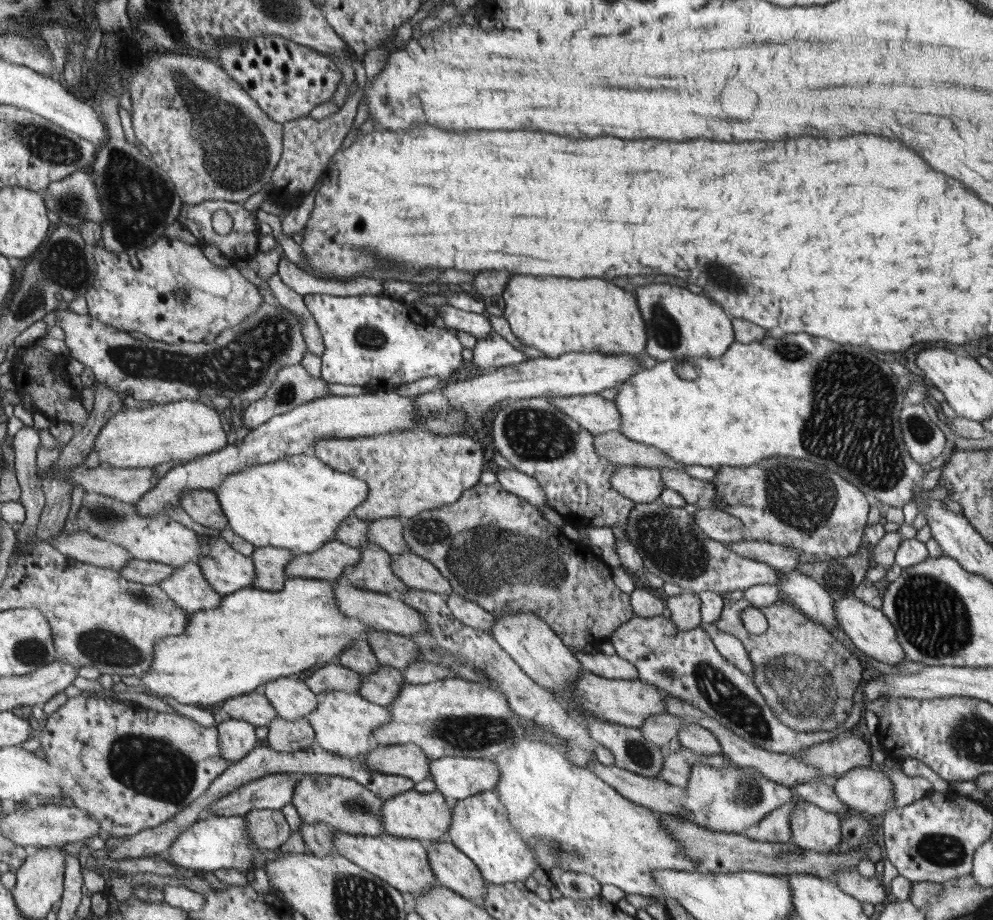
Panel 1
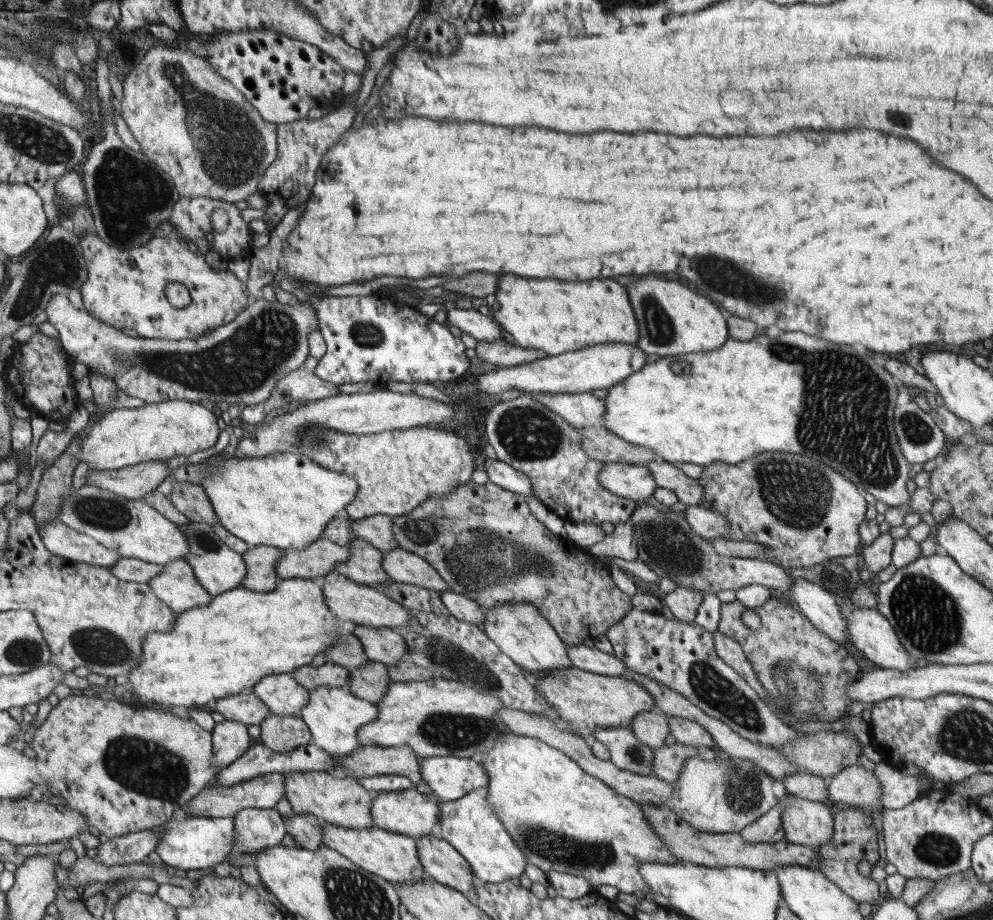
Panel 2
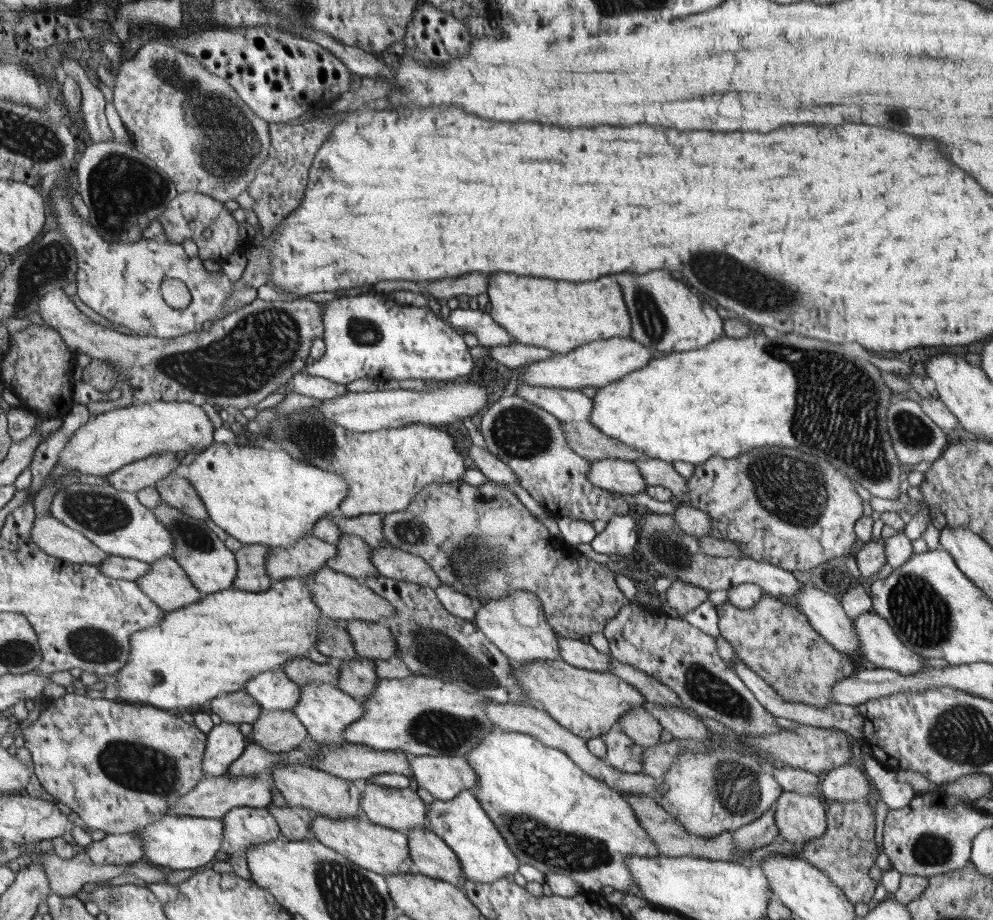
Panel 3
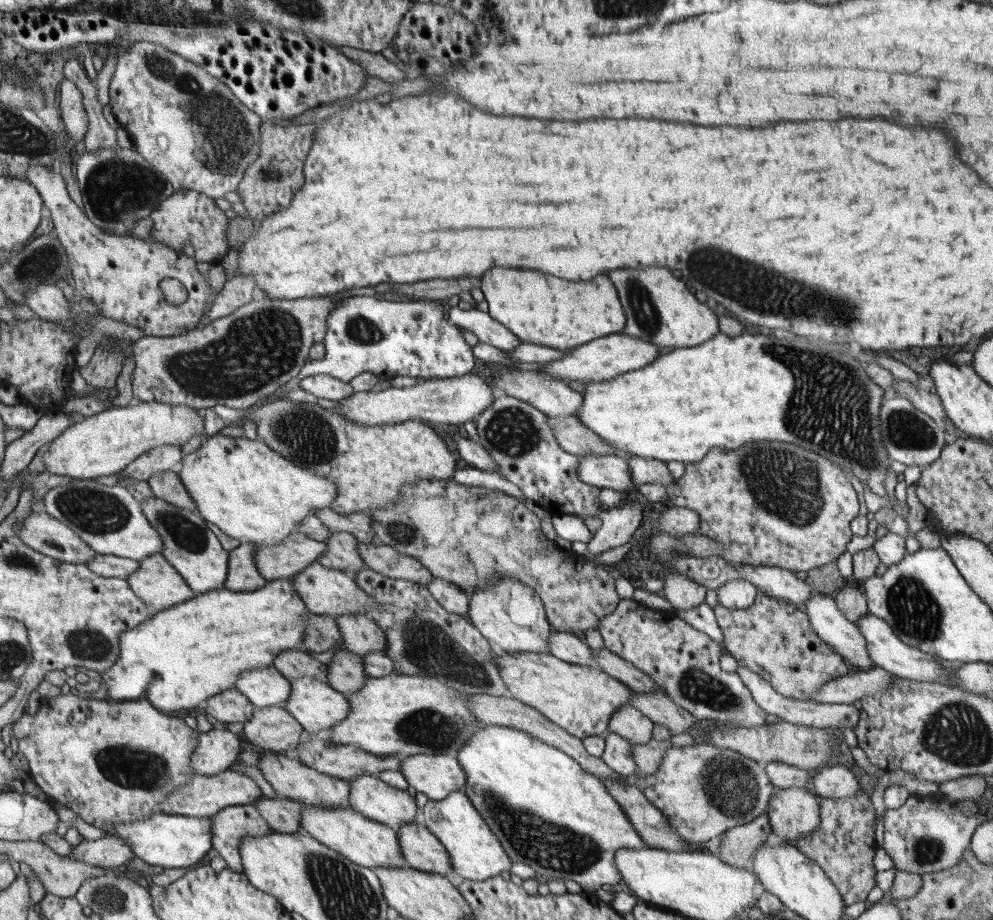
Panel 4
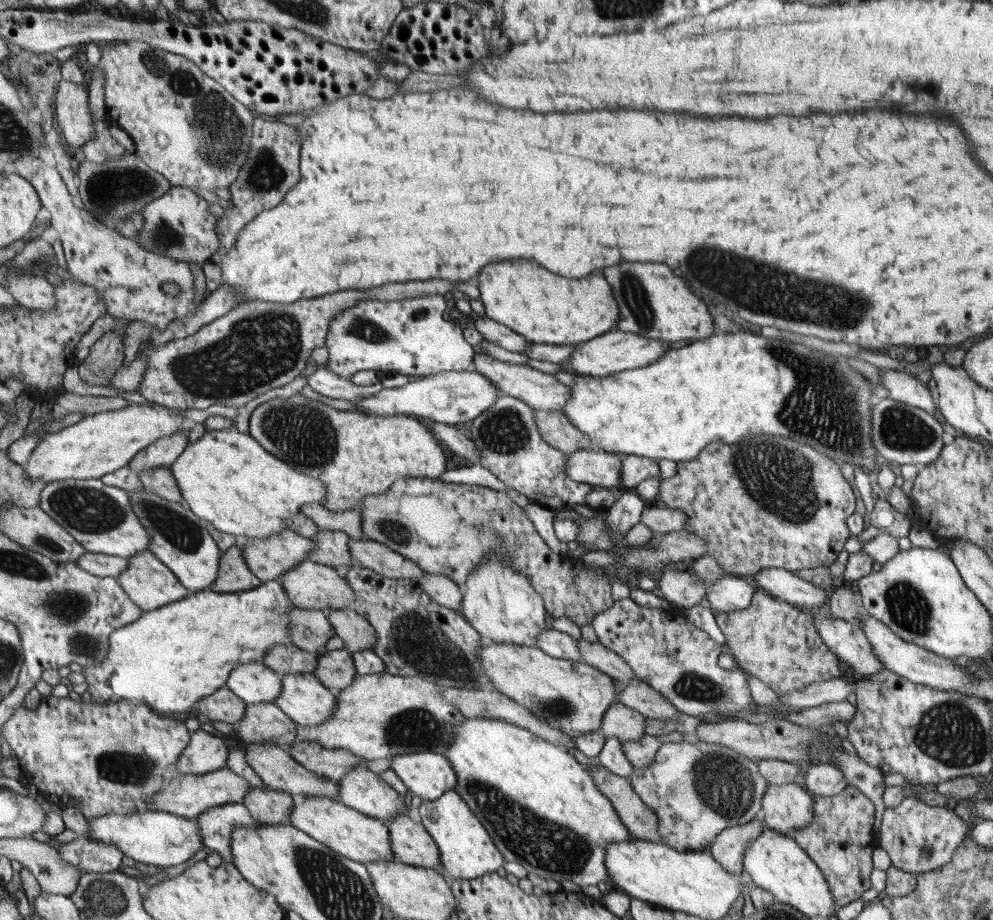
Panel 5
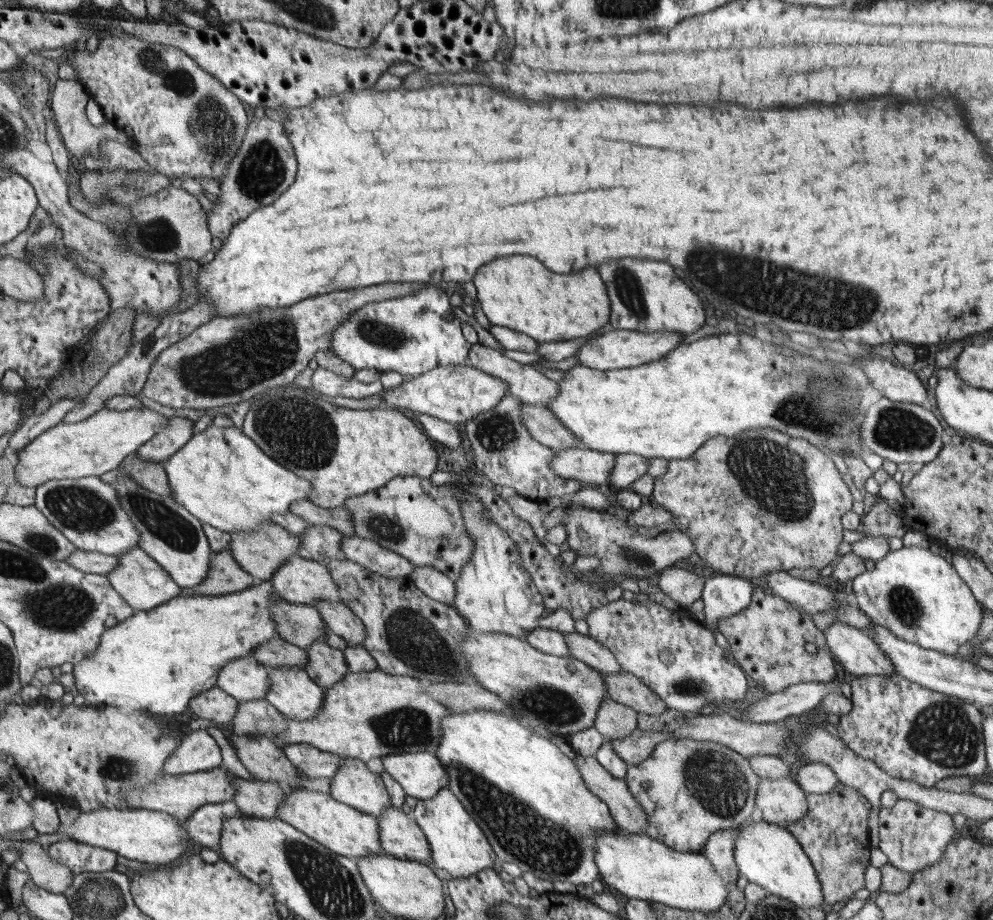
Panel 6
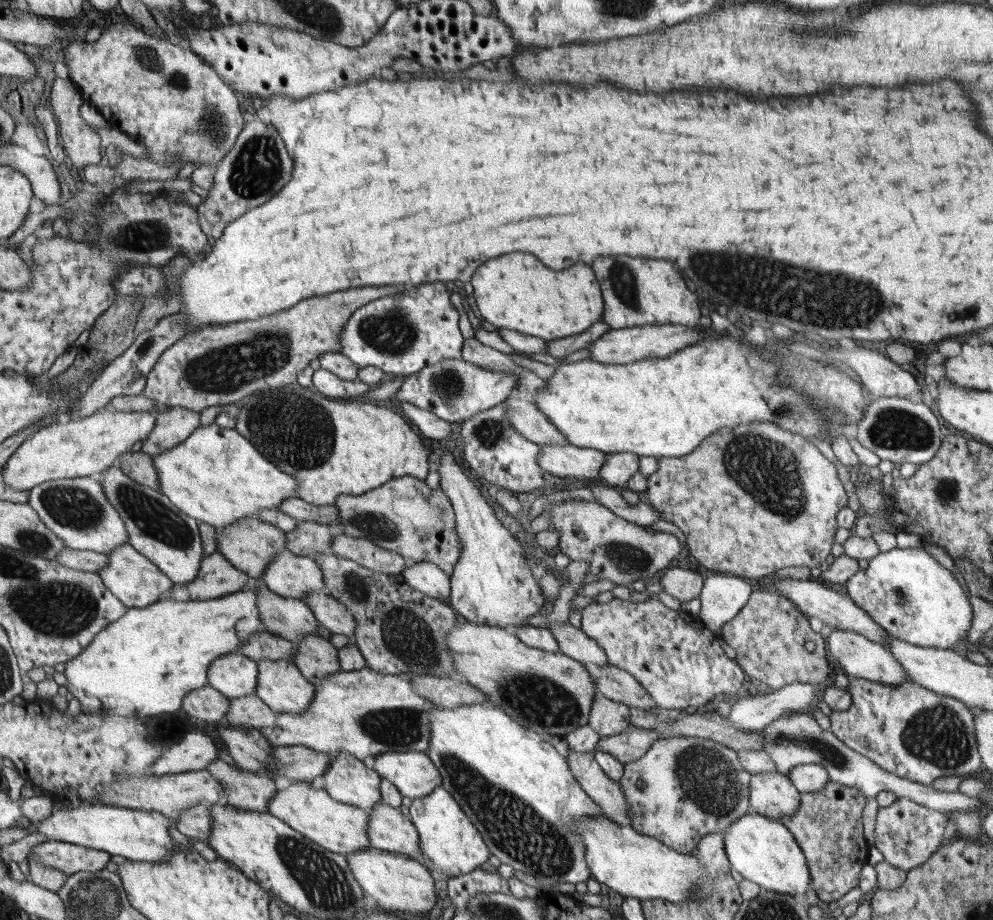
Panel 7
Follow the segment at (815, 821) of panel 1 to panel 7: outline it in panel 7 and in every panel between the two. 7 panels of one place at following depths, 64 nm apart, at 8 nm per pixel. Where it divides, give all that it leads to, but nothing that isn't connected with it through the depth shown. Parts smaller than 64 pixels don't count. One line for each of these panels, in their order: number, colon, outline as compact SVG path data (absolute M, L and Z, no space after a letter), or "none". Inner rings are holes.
2: M787 794L781 800L785 840L807 848L817 848L831 842L835 832L831 806Z
3: M783 792L773 804L779 836L795 846L821 838L827 830L827 808L821 798Z
4: M775 788L767 804L773 834L793 844L797 838L813 834L819 828L819 798L803 788Z
5: M787 782L787 784L769 784L761 802L763 802L761 810L763 810L765 826L769 830L781 832L785 836L793 836L793 832L797 828L805 828L813 820L813 796L807 790L795 786L793 782Z
6: M759 778L757 788L757 808L761 816L769 824L777 824L785 828L789 822L799 822L803 814L807 814L807 800L803 790L791 778L767 780Z
7: M777 772L751 774L749 804L757 814L779 820L793 816L801 804L801 792L791 784L789 776Z

